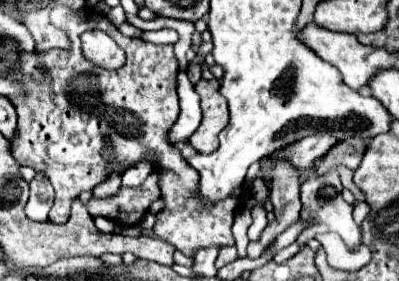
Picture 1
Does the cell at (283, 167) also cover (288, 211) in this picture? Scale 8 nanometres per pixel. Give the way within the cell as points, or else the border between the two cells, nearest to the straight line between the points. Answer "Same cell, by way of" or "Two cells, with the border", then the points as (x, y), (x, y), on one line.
Same cell, by way of (294, 205)

